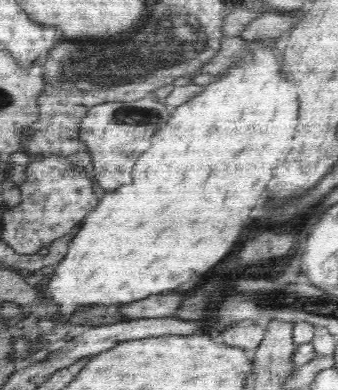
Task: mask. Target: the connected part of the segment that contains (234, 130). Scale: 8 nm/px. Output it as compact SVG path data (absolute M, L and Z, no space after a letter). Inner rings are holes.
M276 41L271 44L250 44L249 54L239 57L239 62L236 67L228 69L226 73L218 76L216 81L203 86L201 92L195 95L192 99L185 101L182 105L179 105L174 109L174 113L170 113L170 119L166 121L166 129L162 127L158 133L160 135L174 135L174 137L154 137L152 139L152 145L150 149L146 151L148 157L140 157L132 169L134 173L134 185L136 187L120 187L116 189L114 193L106 193L97 206L94 207L90 213L85 217L83 226L80 227L80 231L76 233L76 237L72 238L70 245L68 245L68 253L64 255L64 259L58 263L55 267L55 271L50 279L46 279L43 289L40 289L45 297L46 303L56 303L61 310L62 318L56 319L53 323L47 321L41 321L40 329L36 333L30 335L32 339L30 341L35 341L41 345L41 349L34 353L32 359L28 359L28 362L24 365L30 365L32 362L43 362L44 359L48 357L54 351L60 351L72 336L72 327L76 325L67 319L76 311L76 309L86 309L86 307L100 308L100 307L118 307L122 303L130 303L130 301L136 301L136 299L144 299L148 295L156 295L156 293L162 293L162 291L168 291L168 289L176 289L180 283L188 281L192 275L196 273L204 273L208 271L210 267L214 267L218 261L222 261L230 249L234 247L234 243L238 241L238 235L244 227L244 223L248 221L248 215L250 211L258 205L260 201L260 195L264 193L266 185L270 183L270 179L274 175L302 175L304 173L304 155L302 155L302 145L304 141L316 141L316 139L298 139L298 121L299 121L299 103L298 103L298 93L296 91L296 86L294 82L288 78L288 76L283 73L282 60L284 58L283 47ZM296 135L296 141L292 141L292 137ZM286 155L288 155L288 161L290 165L282 167L284 161L286 161ZM276 167L282 167L280 171L276 171Z

